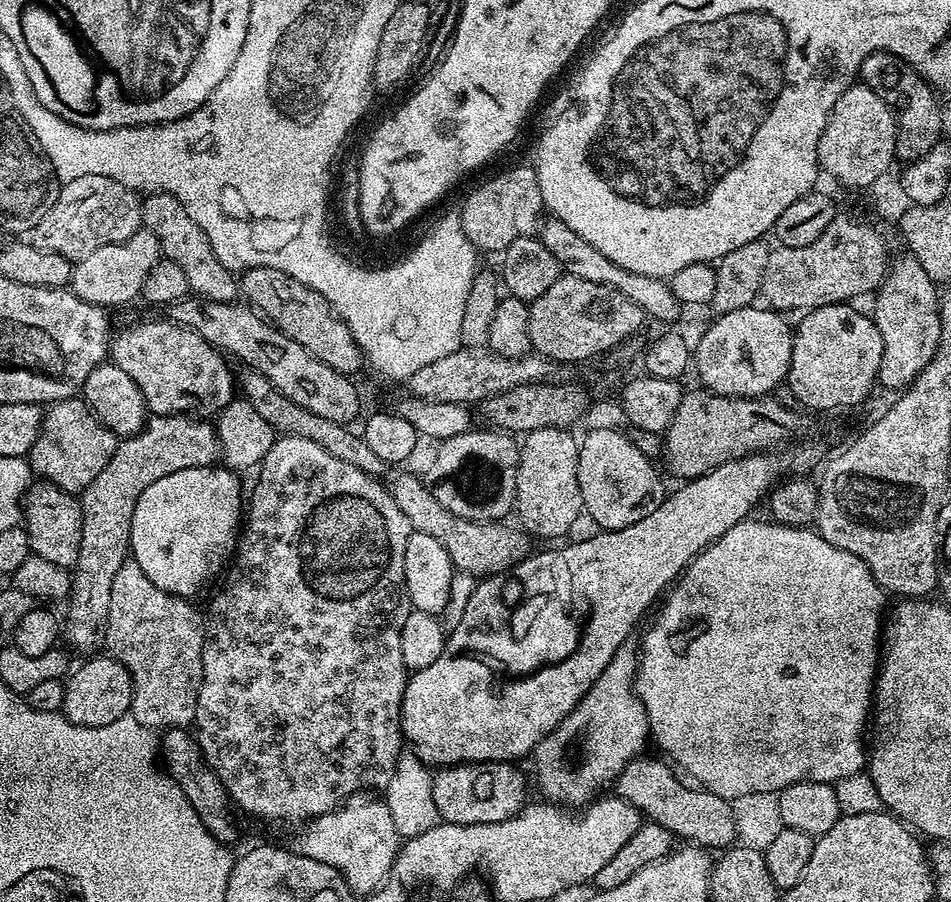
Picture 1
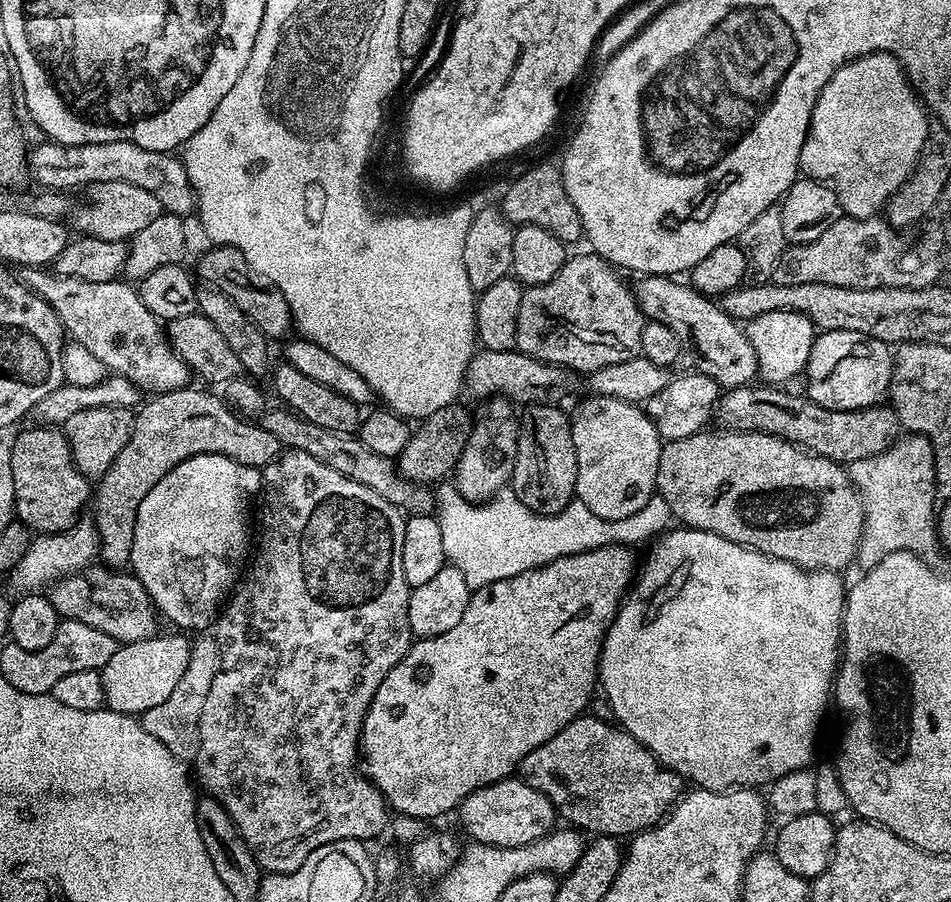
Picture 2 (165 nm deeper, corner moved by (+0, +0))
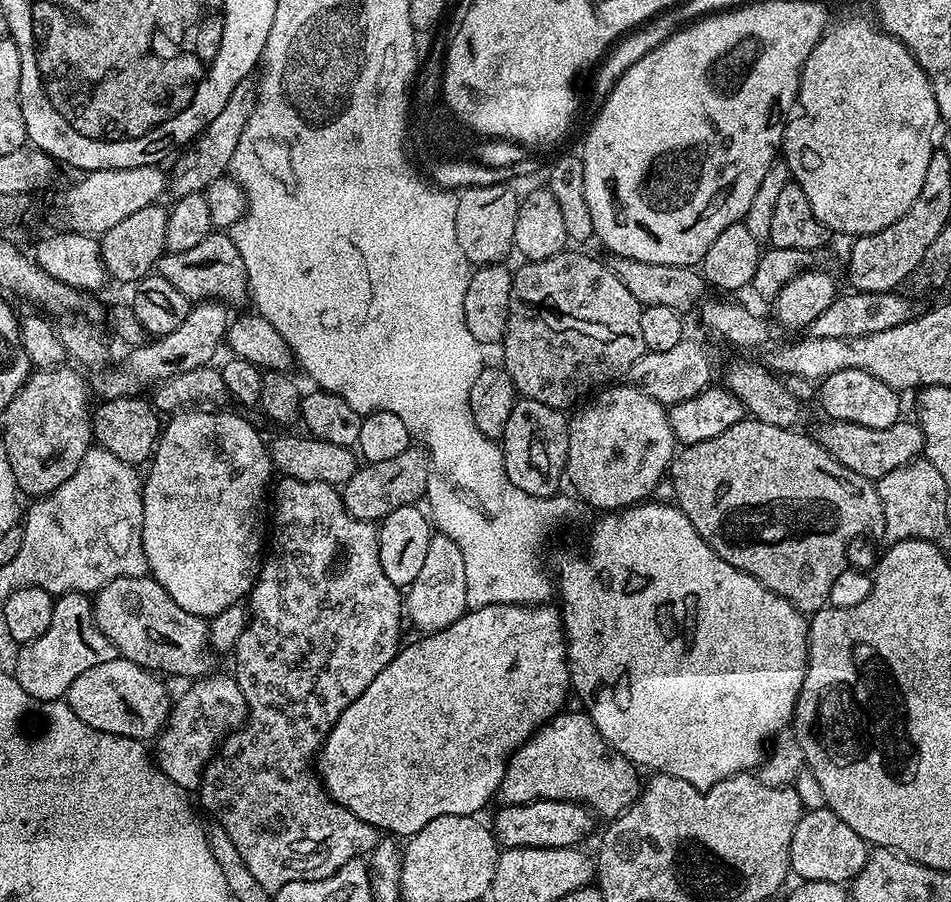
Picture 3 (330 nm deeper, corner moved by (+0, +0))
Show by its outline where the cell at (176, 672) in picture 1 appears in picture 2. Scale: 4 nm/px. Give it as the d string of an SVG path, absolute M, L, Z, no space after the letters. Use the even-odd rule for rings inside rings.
M213 637L194 640L192 644L190 662L187 663L186 672L174 688L170 698L161 705L151 707L141 713L140 721L143 729L162 742L164 746L181 762L190 762L195 759L200 749L200 722L203 703L210 692L210 685L220 672L220 652Z

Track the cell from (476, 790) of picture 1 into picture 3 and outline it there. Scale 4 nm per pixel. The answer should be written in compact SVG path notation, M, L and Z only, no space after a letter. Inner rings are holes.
M535 800L529 804L506 804L499 809L494 831L504 848L574 848L592 832L594 816L585 805L569 800Z

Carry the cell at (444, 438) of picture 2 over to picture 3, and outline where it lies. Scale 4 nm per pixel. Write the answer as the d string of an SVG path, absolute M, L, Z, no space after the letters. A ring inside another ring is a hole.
M409 446L386 462L365 463L357 467L355 474L342 485L346 510L359 520L379 522L398 510L398 506L410 506L425 499L429 471L427 451L420 446Z

